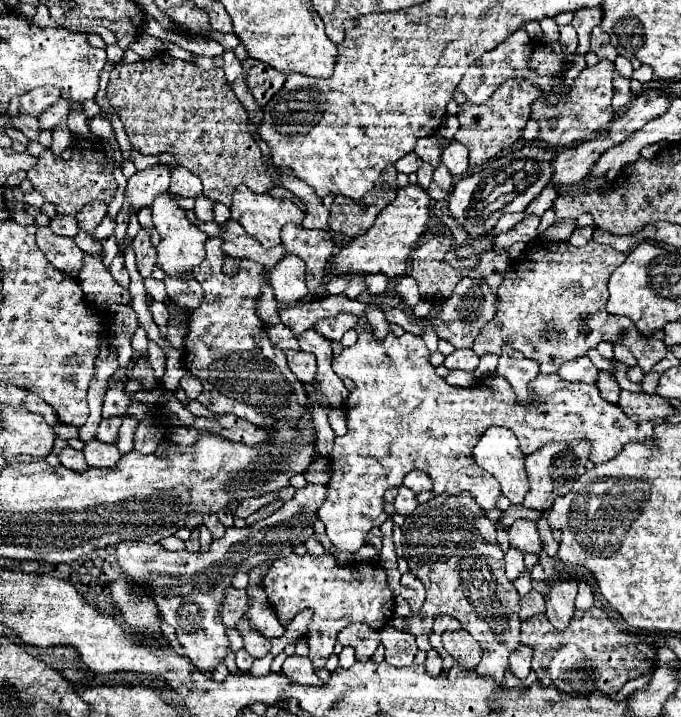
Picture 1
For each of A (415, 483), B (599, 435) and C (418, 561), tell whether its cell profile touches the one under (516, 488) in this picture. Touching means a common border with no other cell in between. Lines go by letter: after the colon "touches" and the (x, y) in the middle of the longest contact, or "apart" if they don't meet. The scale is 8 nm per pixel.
A: apart
B: touches (481, 466)
C: apart

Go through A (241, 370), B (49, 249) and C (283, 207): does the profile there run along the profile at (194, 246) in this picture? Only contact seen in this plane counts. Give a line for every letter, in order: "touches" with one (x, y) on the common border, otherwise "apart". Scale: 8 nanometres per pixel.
A: touches (203, 257)
B: apart
C: apart

